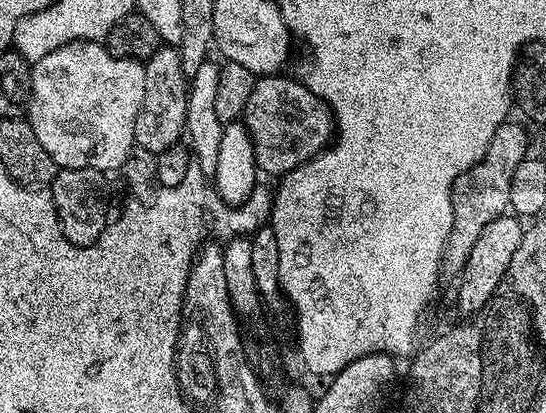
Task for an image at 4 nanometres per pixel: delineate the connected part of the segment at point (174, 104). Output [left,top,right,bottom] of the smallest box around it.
[134,44,188,155]

